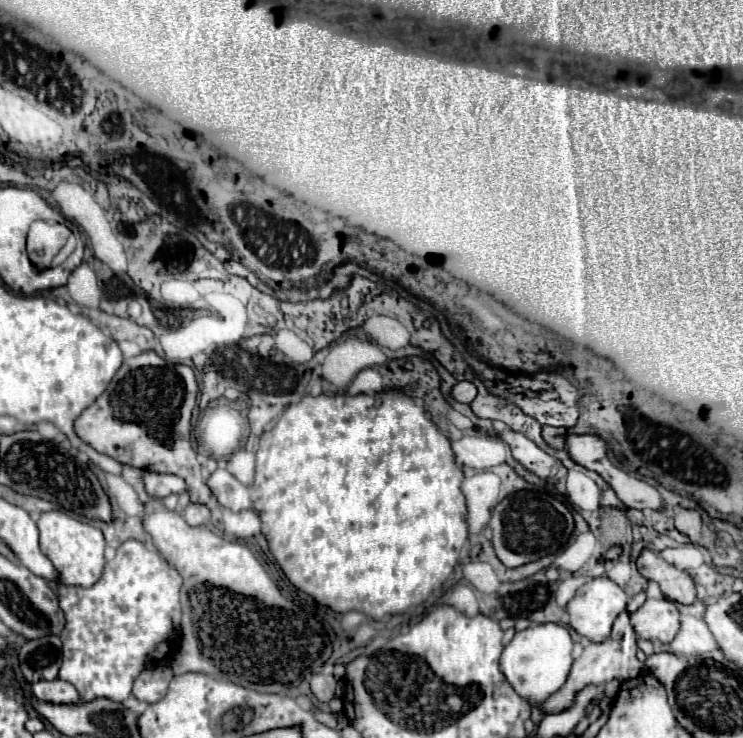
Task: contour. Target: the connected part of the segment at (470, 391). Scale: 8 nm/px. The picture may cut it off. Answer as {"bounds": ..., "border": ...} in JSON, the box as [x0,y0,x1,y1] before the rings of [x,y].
{"bounds":[452,380,476,404],"border":[[[468,380],[456,382],[452,388],[452,398],[458,402],[464,402],[464,404],[470,404],[476,398],[476,386]]]}

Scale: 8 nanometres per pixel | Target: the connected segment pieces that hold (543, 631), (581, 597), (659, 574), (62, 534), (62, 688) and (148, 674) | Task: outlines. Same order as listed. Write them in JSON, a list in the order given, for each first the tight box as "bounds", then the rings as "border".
[{"bounds":[500,624,572,702],"border":[[[538,624],[522,632],[516,632],[512,642],[504,648],[500,658],[500,670],[512,688],[526,700],[544,702],[550,694],[560,690],[570,674],[572,666],[572,636],[560,624]]]},{"bounds":[566,578,628,642],"border":[[[592,578],[586,584],[582,584],[578,588],[576,596],[568,602],[568,606],[566,606],[566,610],[570,614],[570,622],[568,624],[580,636],[586,636],[592,642],[604,642],[610,636],[610,630],[612,630],[612,624],[614,624],[616,616],[622,610],[626,610],[626,602],[628,602],[628,596],[618,584],[614,584],[608,578]]]},{"bounds":[636,548,696,604],"border":[[[644,548],[640,556],[636,558],[636,566],[644,578],[660,586],[662,594],[668,600],[674,600],[678,604],[692,604],[696,600],[696,588],[694,588],[694,580],[690,578],[690,574],[670,566],[656,552]]]},{"bounds":[38,512,106,588],"border":[[[44,512],[38,520],[38,530],[40,530],[40,550],[44,552],[44,556],[50,558],[54,568],[60,572],[60,580],[64,584],[88,588],[94,582],[98,582],[104,568],[104,548],[106,548],[102,530],[78,522],[66,516],[64,512]]]},{"bounds":[32,678,80,704],"border":[[[60,678],[52,682],[36,682],[32,684],[32,692],[40,702],[50,702],[50,704],[78,704],[80,696],[70,682],[64,682]]]},{"bounds":[132,666,172,702],"border":[[[156,666],[152,670],[144,670],[144,674],[136,680],[132,694],[142,702],[158,702],[166,696],[168,684],[172,680],[172,668],[170,666]]]}]

